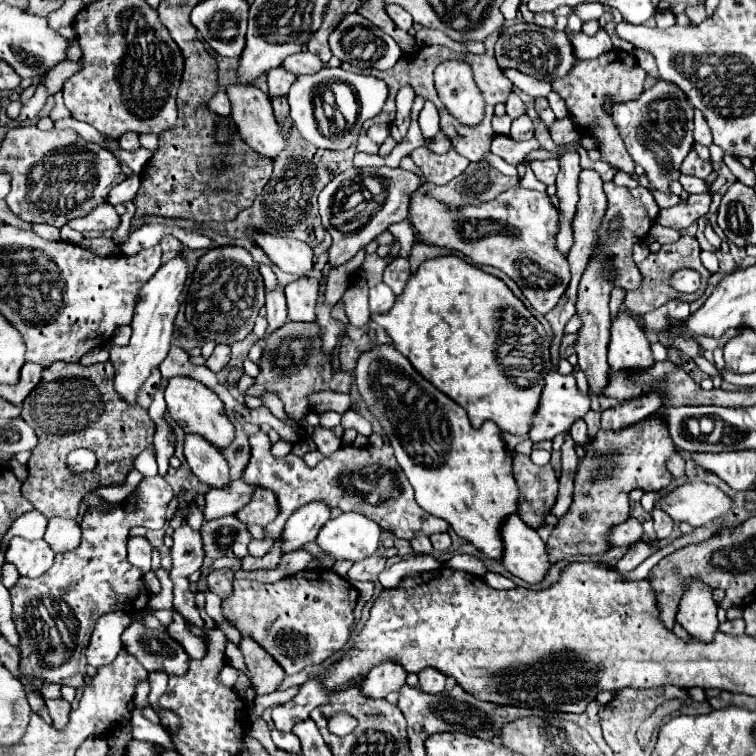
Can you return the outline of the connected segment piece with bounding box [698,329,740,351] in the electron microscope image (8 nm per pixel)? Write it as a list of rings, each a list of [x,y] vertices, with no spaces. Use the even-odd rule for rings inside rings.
[[[732,329],[732,331],[726,331],[726,335],[720,335],[720,337],[698,339],[698,343],[700,343],[700,347],[704,347],[704,351],[714,351],[716,347],[724,347],[728,343],[728,339],[732,339],[738,333],[740,333],[740,329]]]

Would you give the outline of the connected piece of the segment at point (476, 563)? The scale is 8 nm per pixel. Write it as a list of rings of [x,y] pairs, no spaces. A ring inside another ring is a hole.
[[[454,555],[448,563],[446,563],[450,569],[458,569],[458,571],[466,571],[466,573],[472,573],[472,575],[484,575],[486,569],[482,565],[480,559],[472,557],[472,555]]]

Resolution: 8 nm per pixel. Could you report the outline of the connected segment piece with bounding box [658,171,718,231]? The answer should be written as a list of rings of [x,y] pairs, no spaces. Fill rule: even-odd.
[[[712,171],[712,175],[706,177],[706,187],[708,187],[706,193],[688,195],[686,201],[680,201],[678,205],[674,205],[670,209],[662,209],[658,215],[658,223],[680,231],[690,227],[702,215],[706,215],[708,207],[712,203],[712,183],[716,181],[716,177],[718,177],[716,171]]]

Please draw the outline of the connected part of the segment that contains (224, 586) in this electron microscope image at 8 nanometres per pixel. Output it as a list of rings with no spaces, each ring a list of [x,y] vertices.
[[[220,569],[220,571],[214,571],[208,575],[208,585],[220,599],[224,599],[224,595],[232,593],[232,581],[234,581],[232,569]]]

